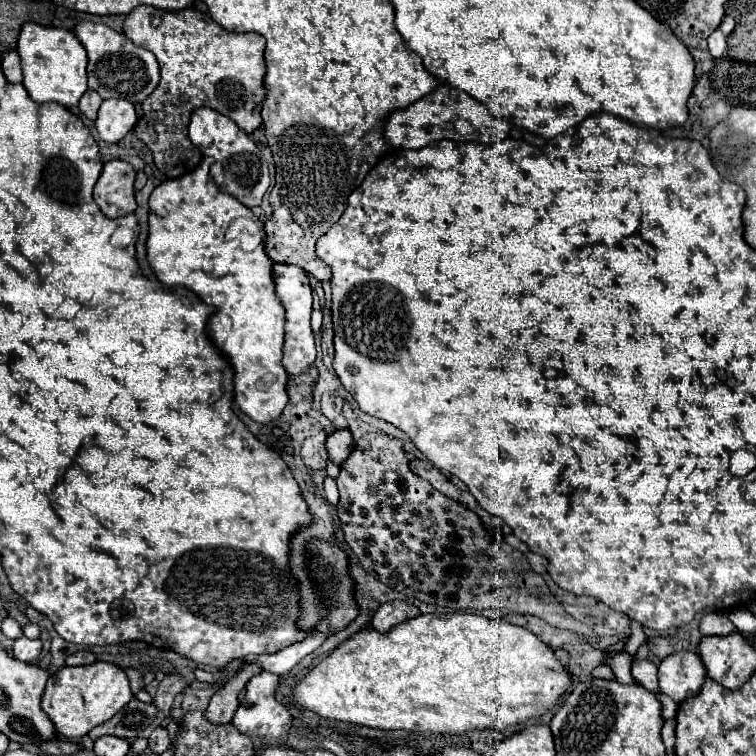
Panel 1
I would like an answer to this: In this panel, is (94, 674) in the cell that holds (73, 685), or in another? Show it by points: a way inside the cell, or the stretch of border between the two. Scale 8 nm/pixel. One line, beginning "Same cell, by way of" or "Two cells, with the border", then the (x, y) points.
Same cell, by way of (83, 682)

